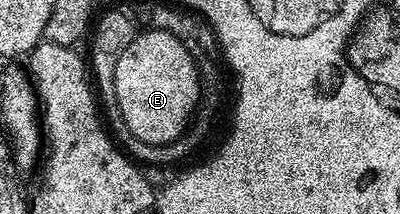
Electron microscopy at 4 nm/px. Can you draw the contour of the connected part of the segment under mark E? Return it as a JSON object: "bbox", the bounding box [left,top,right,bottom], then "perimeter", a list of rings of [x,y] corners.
{"bbox":[115,29,201,145],"perimeter":[[[142,29],[115,64],[115,100],[127,128],[147,145],[167,145],[186,133],[201,99],[192,53],[169,30]]]}

